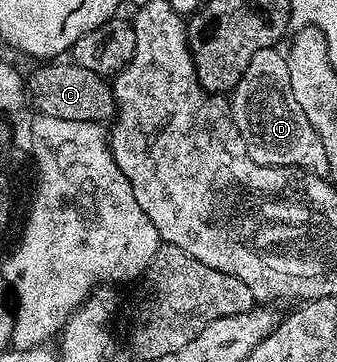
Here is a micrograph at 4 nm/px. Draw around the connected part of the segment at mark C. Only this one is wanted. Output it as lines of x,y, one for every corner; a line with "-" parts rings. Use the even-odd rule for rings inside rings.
51,60
26,79
29,102
45,116
57,116
57,120
85,120
107,124
115,117
115,92
112,83
104,75
89,72
70,60

